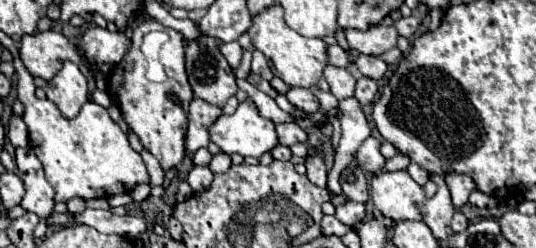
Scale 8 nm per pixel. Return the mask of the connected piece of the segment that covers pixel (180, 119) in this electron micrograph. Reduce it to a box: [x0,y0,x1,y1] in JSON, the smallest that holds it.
[107,17,193,171]

